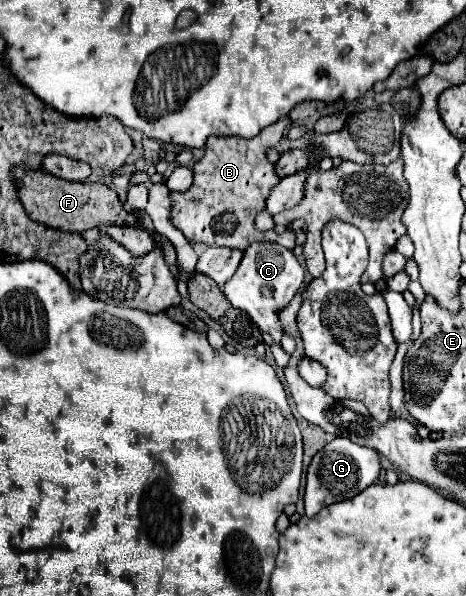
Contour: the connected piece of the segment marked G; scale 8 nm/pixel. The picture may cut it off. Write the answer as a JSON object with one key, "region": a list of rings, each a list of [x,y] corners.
{"region":[[[336,437],[334,441],[330,441],[324,449],[320,449],[314,455],[314,459],[308,467],[306,495],[304,495],[306,515],[314,517],[326,505],[356,497],[368,485],[372,485],[378,479],[378,475],[380,475],[380,459],[378,459],[376,451],[372,451],[370,447],[356,445],[350,439]]]}

